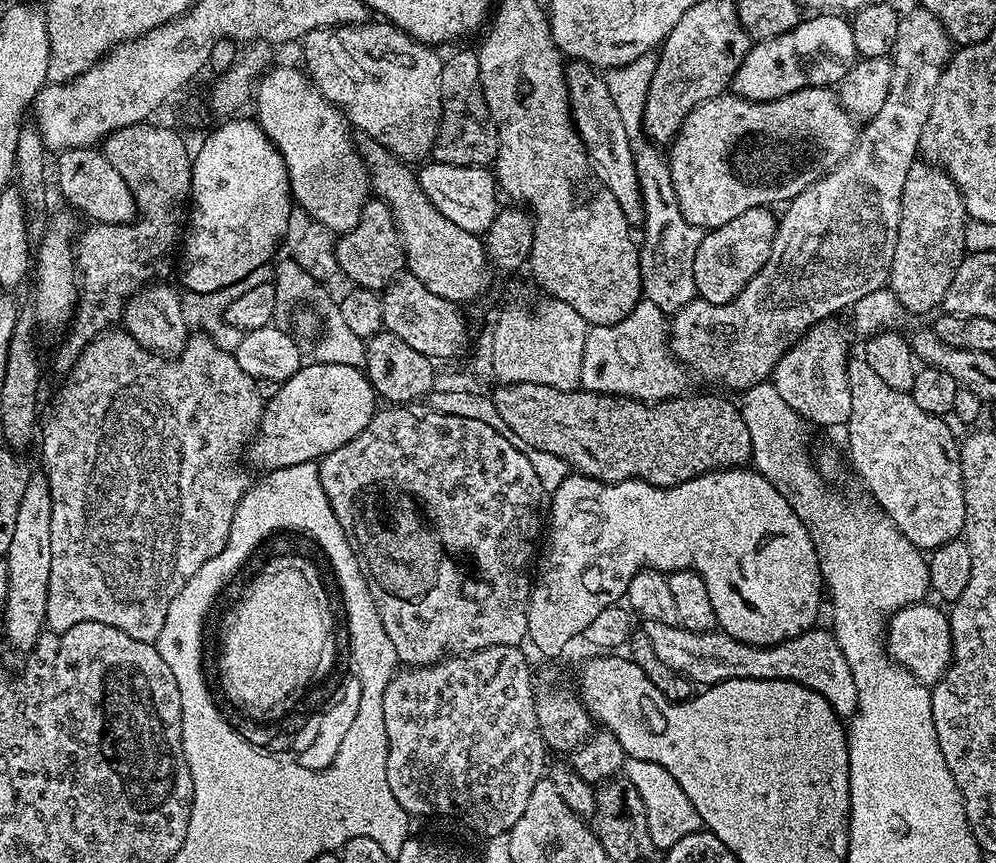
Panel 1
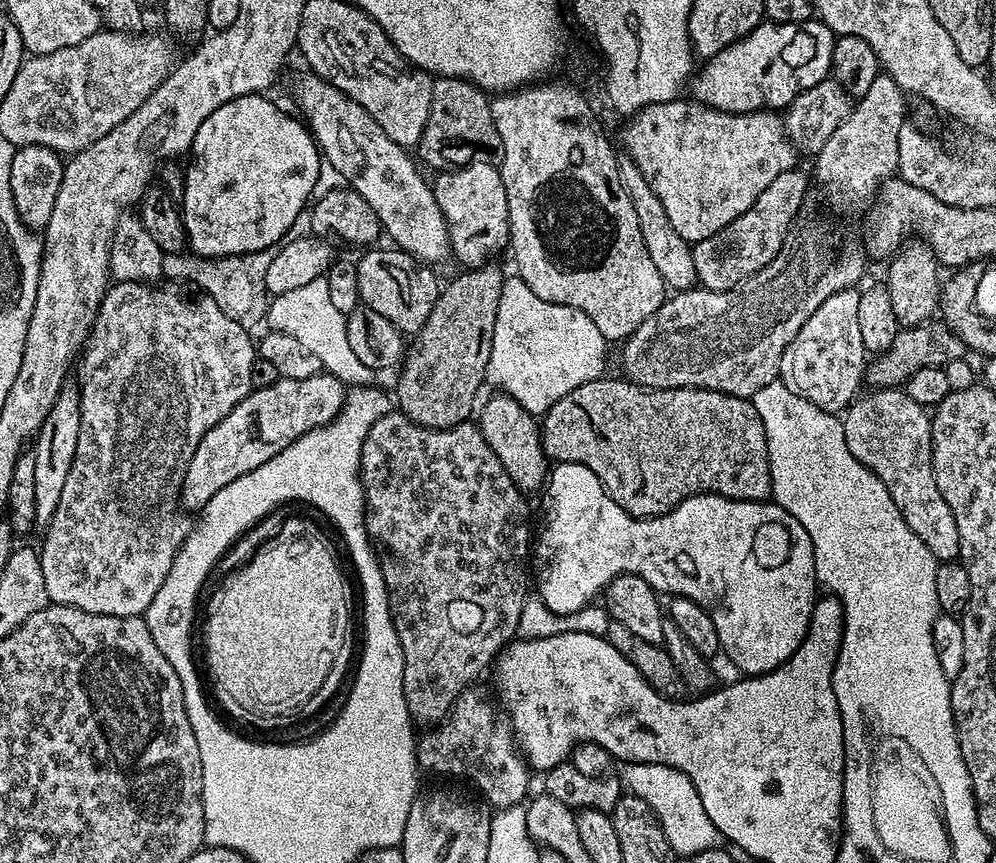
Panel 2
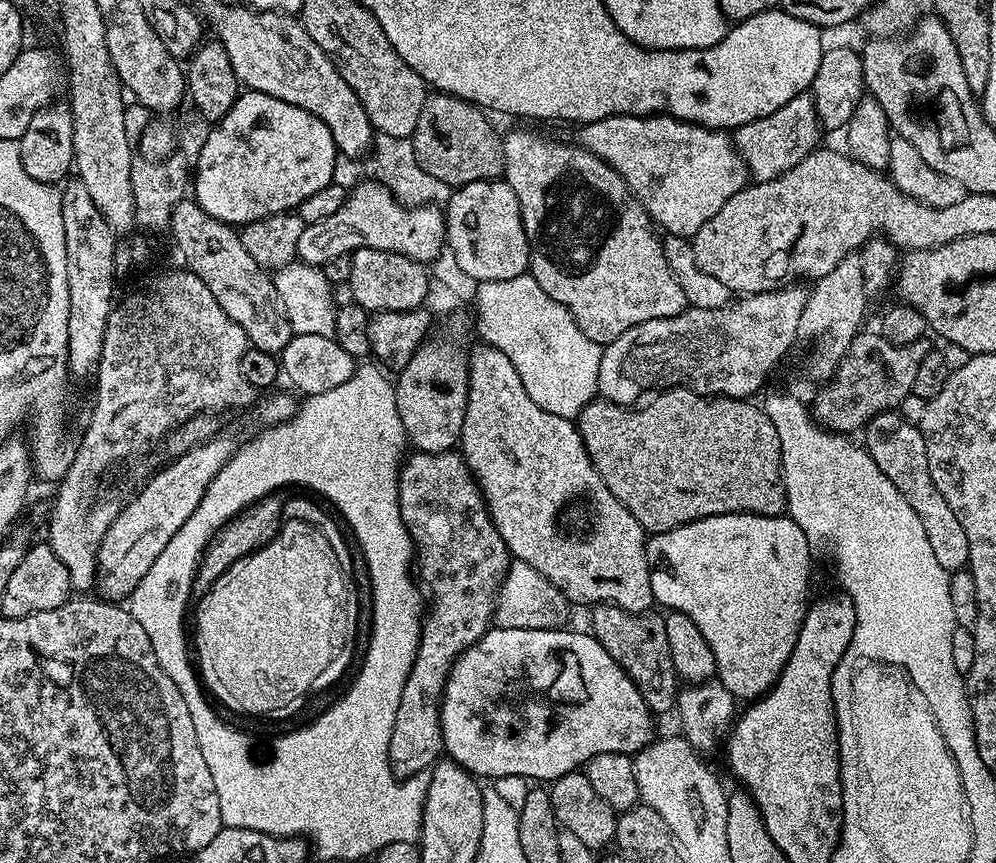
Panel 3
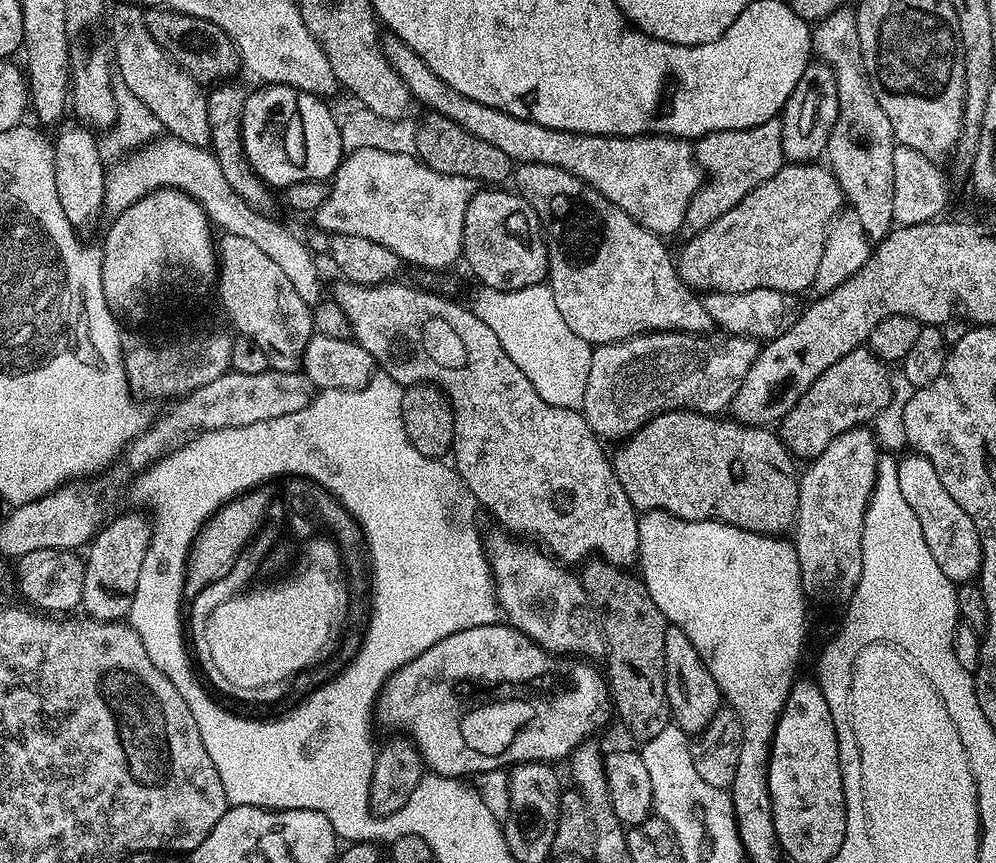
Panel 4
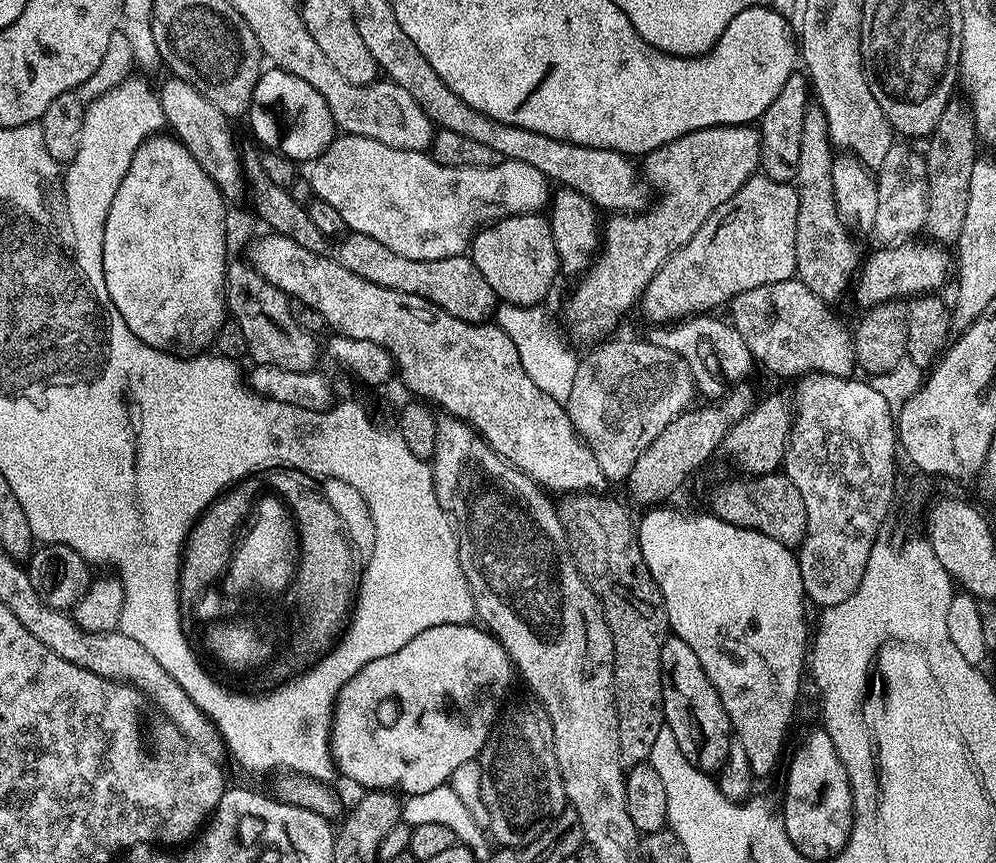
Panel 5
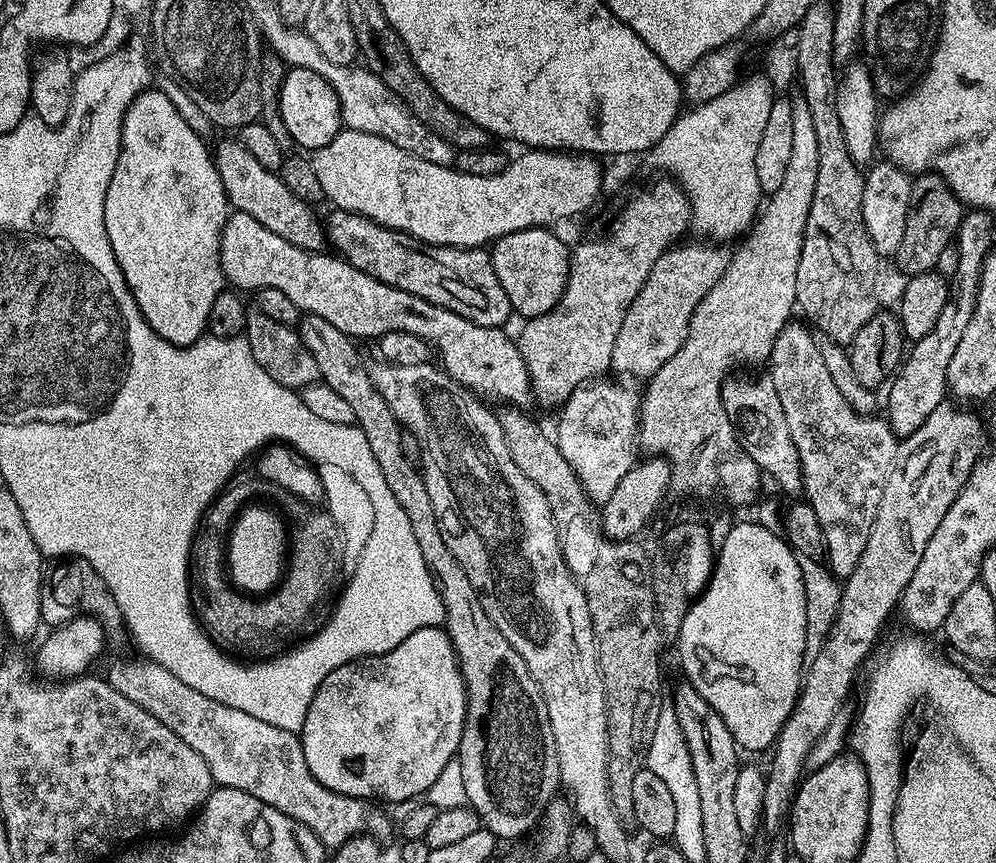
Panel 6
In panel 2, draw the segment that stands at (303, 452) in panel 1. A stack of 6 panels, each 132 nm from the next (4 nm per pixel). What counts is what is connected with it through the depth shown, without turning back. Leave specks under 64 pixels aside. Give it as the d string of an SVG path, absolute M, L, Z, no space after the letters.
M327 374L297 380L282 378L274 382L274 386L249 392L218 426L207 432L202 442L198 442L198 450L194 450L190 466L186 466L180 487L181 505L188 510L203 510L222 486L230 486L234 478L258 470L262 462L270 462L274 454L286 450L290 442L302 438L302 434L312 428L321 428L335 420L344 406L345 395L346 385L337 376Z

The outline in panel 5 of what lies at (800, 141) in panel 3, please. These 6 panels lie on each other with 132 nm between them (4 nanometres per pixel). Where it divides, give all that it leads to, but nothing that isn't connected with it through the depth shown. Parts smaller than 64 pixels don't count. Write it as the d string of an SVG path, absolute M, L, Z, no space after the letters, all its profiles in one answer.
M715 124L713 128L703 128L702 130L694 130L690 134L686 134L682 138L678 138L674 142L666 142L666 146L658 146L658 150L654 150L653 152L648 153L647 156L643 157L643 160L642 160L642 176L643 176L643 179L645 181L647 181L647 183L650 185L651 191L653 193L655 193L655 195L656 195L656 192L657 192L657 194L660 195L660 197L658 197L657 200L656 200L656 197L655 197L654 203L651 205L651 207L649 207L647 210L645 210L645 211L643 211L639 214L616 214L616 215L613 215L611 217L611 219L609 219L609 220L612 220L612 221L609 222L609 224L608 224L608 221L607 221L607 223L605 223L603 225L603 228L602 228L602 247L599 249L598 255L595 257L595 260L597 259L596 265L594 265L593 268L592 268L592 265L591 265L591 267L589 267L587 269L587 271L585 271L583 273L583 275L581 275L579 277L579 279L577 279L577 280L580 280L580 279L581 280L577 282L576 289L573 290L572 297L569 298L568 305L566 305L565 308L564 308L564 320L565 320L566 323L568 323L569 330L572 331L573 334L576 335L578 339L580 339L580 340L592 340L591 342L599 341L601 338L607 337L609 334L612 334L612 333L607 334L607 332L612 332L612 331L615 330L616 323L619 322L620 318L630 308L635 309L637 307L638 301L644 295L644 291L646 290L646 286L650 286L650 282L654 278L654 274L658 274L658 270L661 268L661 266L663 266L663 264L665 262L667 262L667 260L669 258L671 258L676 253L676 251L679 250L679 248L681 248L682 246L686 246L686 242L690 242L690 238L694 238L694 234L698 234L698 230L702 226L702 222L706 222L706 218L710 218L710 214L714 214L714 210L718 210L718 206L722 206L722 202L726 202L730 198L734 198L734 194L736 193L736 191L739 190L739 188L742 187L742 185L744 185L744 183L747 182L747 180L749 178L751 178L751 176L757 175L759 166L760 166L760 134L759 134L759 131L757 131L757 129L755 127L749 126L747 124Z

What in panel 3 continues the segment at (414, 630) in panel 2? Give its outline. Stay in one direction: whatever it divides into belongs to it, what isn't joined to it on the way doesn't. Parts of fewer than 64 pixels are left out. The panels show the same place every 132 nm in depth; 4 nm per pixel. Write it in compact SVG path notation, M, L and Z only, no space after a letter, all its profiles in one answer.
M456 450L450 452L413 451L411 455L401 463L398 473L398 506L400 507L402 522L406 526L409 536L412 537L412 543L414 545L414 568L418 573L419 583L422 585L422 588L422 583L424 583L425 589L423 588L423 591L426 593L426 596L426 591L428 591L428 596L432 599L432 605L430 605L429 608L427 605L426 611L423 613L420 626L420 645L416 651L416 657L412 663L410 674L406 678L406 686L402 686L402 698L398 698L398 714L394 714L394 730L390 730L388 760L392 763L392 771L400 778L407 778L419 772L427 772L437 760L441 759L444 739L442 738L442 730L440 729L440 701L444 694L444 687L448 681L448 672L452 668L452 663L459 658L467 648L477 644L479 640L488 633L488 629L494 620L498 589L508 573L510 563L510 553L506 542L502 542L502 538L490 518L488 508L484 505L484 495L481 494L480 487L476 485L476 480L472 477L472 472L468 469L468 464L464 461L463 455Z

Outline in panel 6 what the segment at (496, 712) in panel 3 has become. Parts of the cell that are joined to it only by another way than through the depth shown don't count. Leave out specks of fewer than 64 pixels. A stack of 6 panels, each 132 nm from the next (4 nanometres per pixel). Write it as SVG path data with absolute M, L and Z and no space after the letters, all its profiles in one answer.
M440 626L416 628L414 634L410 634L410 638L398 642L398 646L394 646L388 652L384 652L380 656L362 656L358 660L351 660L348 664L338 666L338 670L330 670L330 674L326 674L326 678L322 678L322 682L310 702L310 710L306 710L306 722L298 733L300 745L306 758L306 766L310 766L310 774L314 774L314 778L318 778L318 782L322 782L322 786L326 786L338 794L356 796L360 800L376 802L380 800L408 800L411 796L423 797L428 788L438 779L438 774L442 773L447 762L460 751L460 739L464 729L467 705L468 695L464 679L460 673L460 663L447 631Z

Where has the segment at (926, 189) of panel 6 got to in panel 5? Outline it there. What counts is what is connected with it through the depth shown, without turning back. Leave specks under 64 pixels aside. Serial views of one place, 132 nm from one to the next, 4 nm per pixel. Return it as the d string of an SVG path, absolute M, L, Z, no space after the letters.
M949 100L946 110L942 110L942 118L938 118L938 126L934 126L932 135L927 137L928 152L923 153L928 179L924 232L927 239L945 246L955 245L962 234L962 222L966 222L966 202L970 198L970 174L978 159L976 123L972 121L971 107L961 100Z

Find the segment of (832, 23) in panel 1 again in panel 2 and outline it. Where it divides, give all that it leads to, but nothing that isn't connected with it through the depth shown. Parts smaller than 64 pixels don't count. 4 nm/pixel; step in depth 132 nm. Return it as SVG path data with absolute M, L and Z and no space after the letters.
M816 18L804 24L762 22L753 32L701 63L700 73L698 68L690 80L691 99L723 112L783 109L802 90L829 79L835 45L836 36Z

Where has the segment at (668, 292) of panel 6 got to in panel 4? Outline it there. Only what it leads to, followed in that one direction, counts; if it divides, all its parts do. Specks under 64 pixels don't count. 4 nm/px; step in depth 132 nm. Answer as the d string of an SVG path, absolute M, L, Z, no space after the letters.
M820 162L810 164L785 163L774 174L774 178L764 180L742 202L738 202L722 218L710 222L706 230L695 233L684 249L678 252L678 271L689 288L700 294L713 292L745 292L769 288L793 294L809 291L815 282L818 264L822 260L826 246L828 227L841 215L840 207L846 201L840 183L831 168Z

